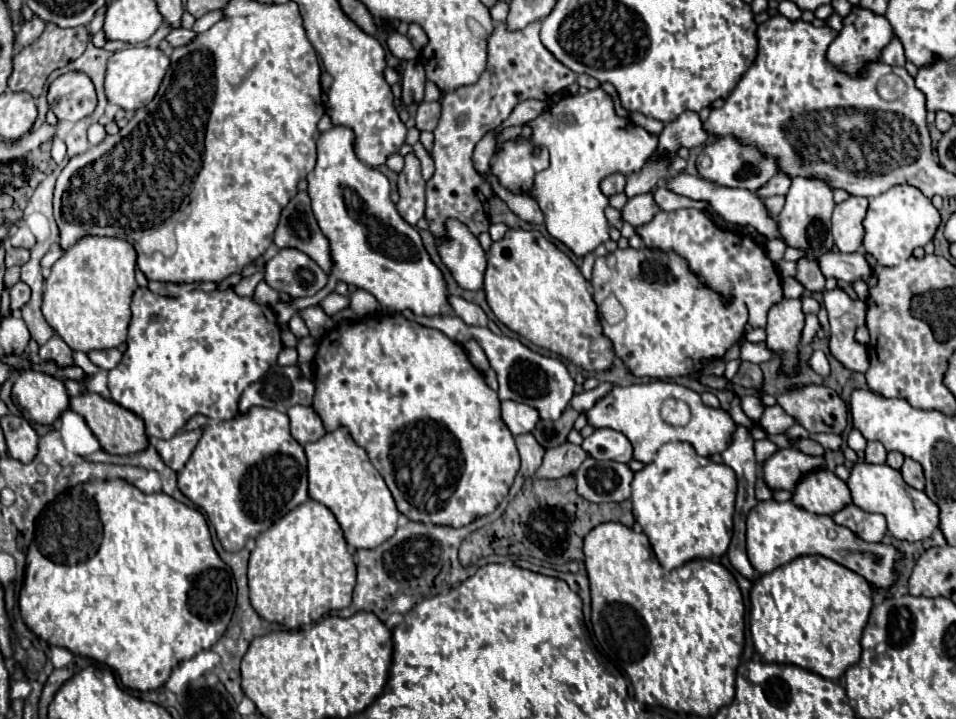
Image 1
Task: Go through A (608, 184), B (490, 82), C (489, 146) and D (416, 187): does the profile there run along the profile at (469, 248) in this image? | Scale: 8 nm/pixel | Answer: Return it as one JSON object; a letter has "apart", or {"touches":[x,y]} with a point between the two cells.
{"A":"apart","B":{"touches":[459,222]},"C":"apart","D":"apart"}

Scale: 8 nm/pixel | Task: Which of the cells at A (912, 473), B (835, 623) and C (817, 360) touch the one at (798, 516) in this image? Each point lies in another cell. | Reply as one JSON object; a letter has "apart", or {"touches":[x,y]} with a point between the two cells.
{"A":"apart","B":{"touches":[827,558]},"C":"apart"}

